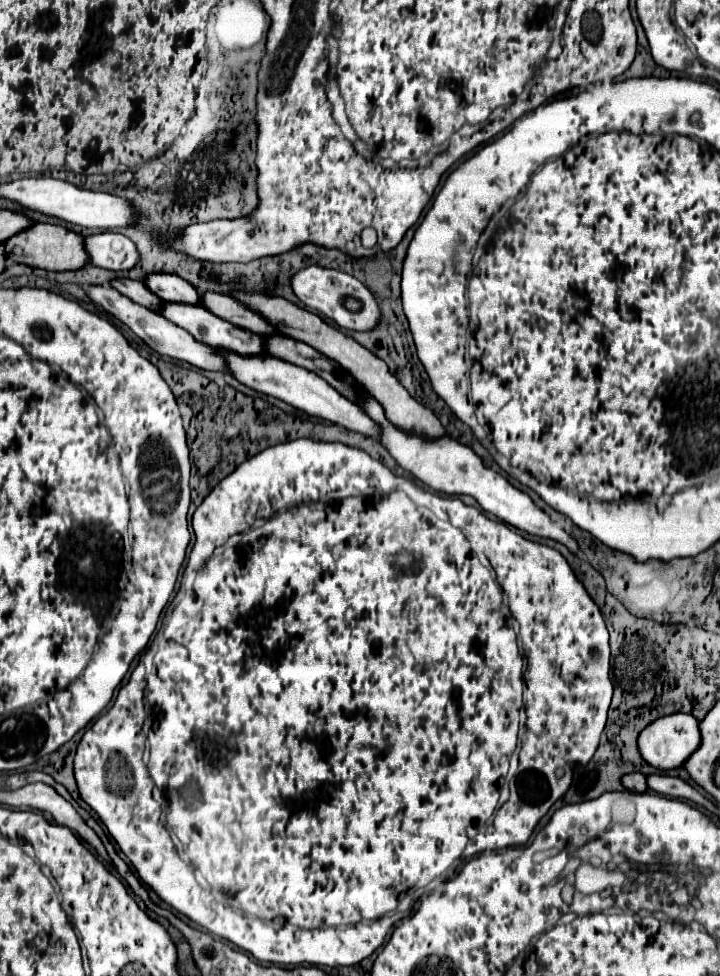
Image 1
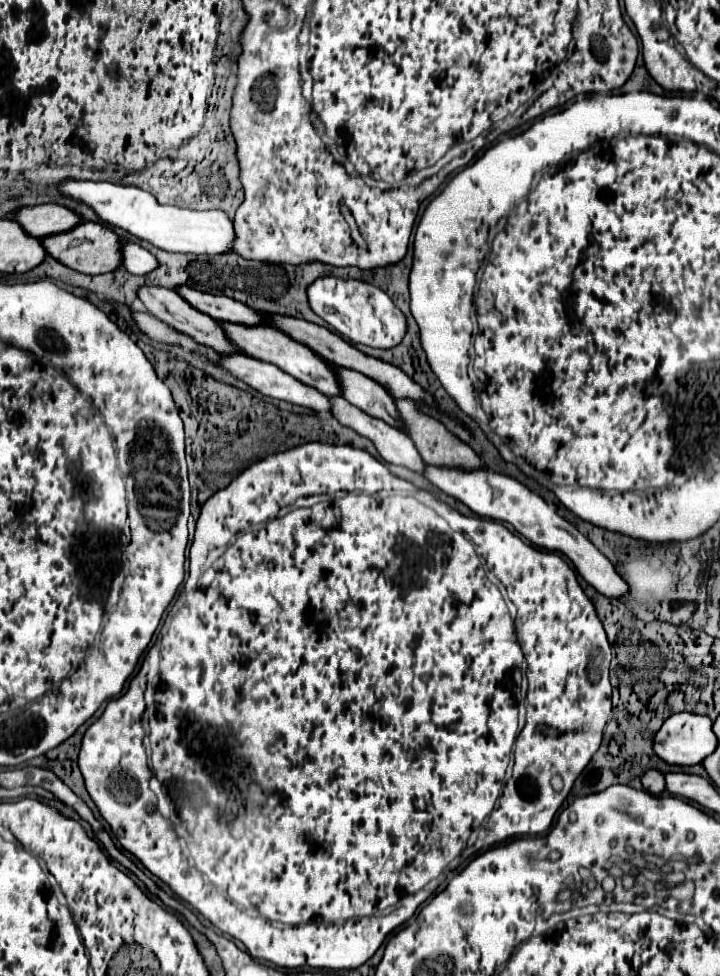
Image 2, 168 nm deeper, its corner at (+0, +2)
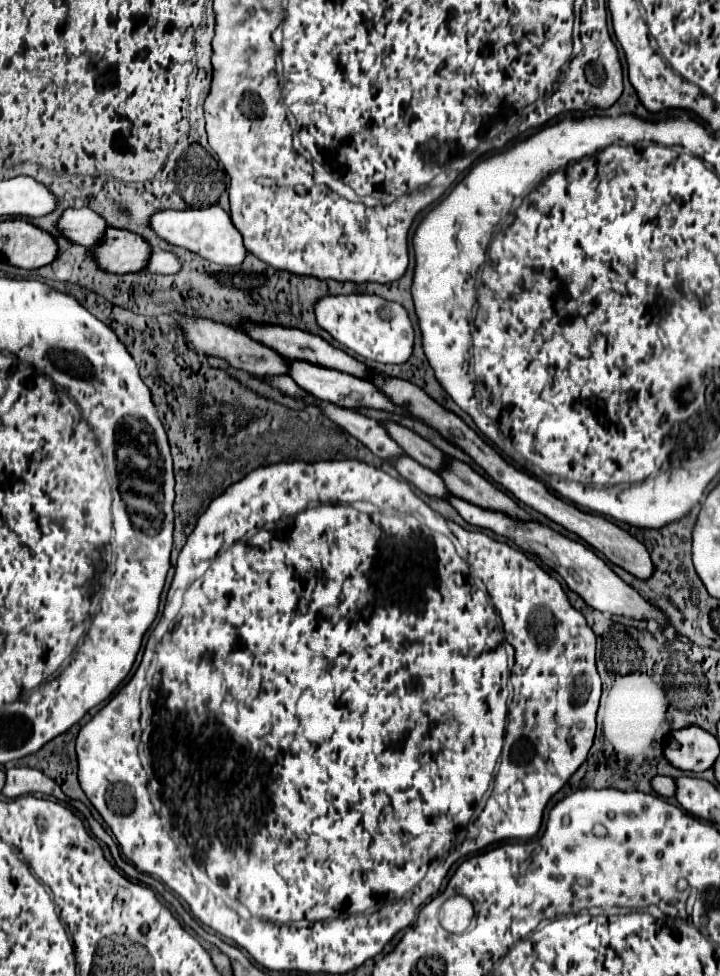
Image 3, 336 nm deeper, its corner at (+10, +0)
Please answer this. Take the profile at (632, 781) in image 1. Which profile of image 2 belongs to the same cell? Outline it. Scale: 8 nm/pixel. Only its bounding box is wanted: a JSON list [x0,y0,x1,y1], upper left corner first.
[642,770,664,794]

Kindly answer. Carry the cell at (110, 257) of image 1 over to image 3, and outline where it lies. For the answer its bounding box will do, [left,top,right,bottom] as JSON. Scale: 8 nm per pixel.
[146,252,182,274]

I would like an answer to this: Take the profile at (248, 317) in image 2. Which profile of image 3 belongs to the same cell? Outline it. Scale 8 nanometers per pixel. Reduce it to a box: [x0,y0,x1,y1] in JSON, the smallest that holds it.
[244,324,372,380]

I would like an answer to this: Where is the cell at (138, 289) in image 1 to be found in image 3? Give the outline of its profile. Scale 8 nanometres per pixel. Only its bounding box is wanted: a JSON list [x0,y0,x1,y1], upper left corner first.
[174,316,290,376]

